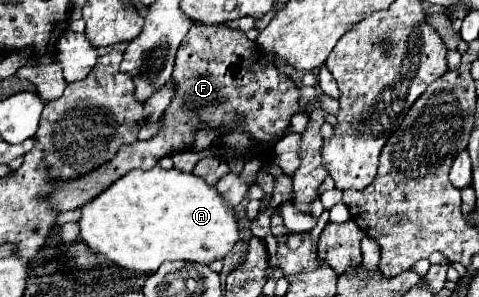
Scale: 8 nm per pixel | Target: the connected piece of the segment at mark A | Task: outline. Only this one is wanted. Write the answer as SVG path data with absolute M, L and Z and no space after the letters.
M157 165L147 171L133 169L119 181L115 181L109 189L105 189L99 197L83 205L81 211L81 239L93 251L103 253L113 263L133 271L155 273L165 261L193 261L211 265L215 259L223 259L227 253L231 253L231 249L239 241L237 209L233 209L213 185L209 187L201 177L183 173L175 167L161 169Z

